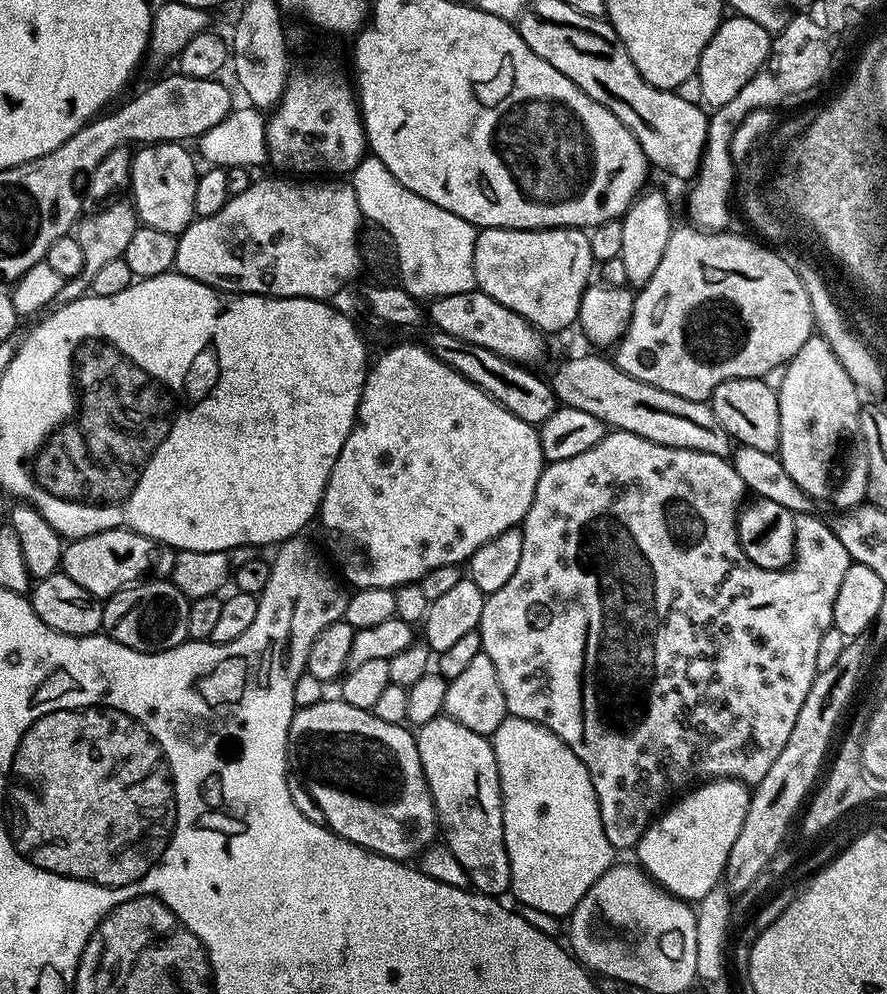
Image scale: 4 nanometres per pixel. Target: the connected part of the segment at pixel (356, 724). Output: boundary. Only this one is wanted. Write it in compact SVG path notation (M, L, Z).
M325 698L305 708L297 708L290 722L288 743L300 759L302 783L322 810L324 824L336 835L391 860L412 862L438 836L436 804L418 758L416 737L404 724L382 722L375 711L350 706L339 698Z

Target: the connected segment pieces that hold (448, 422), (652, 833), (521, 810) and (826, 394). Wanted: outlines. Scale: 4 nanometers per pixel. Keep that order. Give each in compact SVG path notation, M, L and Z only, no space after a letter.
M423 343L396 344L389 352L382 353L377 360L375 357L374 363L368 369L368 376L364 379L364 389L360 395L360 409L356 412L356 424L342 446L342 454L338 454L338 462L334 462L334 470L320 500L318 524L324 527L324 536L332 547L332 556L344 571L343 579L349 585L352 583L353 589L395 590L402 584L417 583L440 566L463 565L477 550L486 546L486 542L498 538L506 530L523 525L530 510L530 502L534 502L534 490L538 486L538 478L544 472L545 463L540 433L533 425L510 414L510 410L506 410L494 398L487 396L481 388L462 378L458 370L446 366L446 362L439 360Z
M712 778L685 791L642 834L634 849L639 867L655 884L679 900L699 902L706 898L706 894L717 889L724 875L730 846L734 846L734 838L738 838L742 822L746 822L749 799L749 785L727 778Z
M508 716L490 739L500 775L500 797L504 800L507 823L528 824L528 840L512 830L504 833L512 875L511 895L516 895L526 907L536 912L567 917L578 906L582 894L586 894L586 890L590 890L590 886L594 886L598 877L614 863L612 845L607 842L596 844L596 836L597 840L603 837L604 831L590 774L582 761L556 737L555 732L543 724L537 724L535 720Z
M813 334L806 342L806 346L802 346L802 350L798 350L798 354L794 354L794 358L789 360L783 369L780 384L778 383L778 406L780 407L780 447L778 455L782 466L786 466L786 474L790 474L790 478L794 480L798 487L814 502L820 500L824 504L833 504L836 508L844 508L840 510L851 510L859 508L865 503L868 495L868 459L866 458L866 450L864 449L864 440L860 437L860 409L862 401L860 401L861 393L858 391L855 382L846 374L846 370L838 358L834 354L832 348L824 341L823 336Z

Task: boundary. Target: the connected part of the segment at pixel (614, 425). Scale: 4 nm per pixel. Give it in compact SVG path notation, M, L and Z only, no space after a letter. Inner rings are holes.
M572 356L569 360L564 360L561 364L556 364L552 368L552 373L547 373L546 379L548 385L552 388L557 401L565 408L573 408L574 410L586 410L586 414L594 414L594 418L598 418L609 429L619 430L621 432L629 432L630 434L638 434L642 438L646 438L650 442L658 442L662 446L670 446L671 448L681 448L682 450L698 450L706 454L714 454L715 456L727 457L733 451L734 441L728 435L728 431L720 425L718 418L714 418L714 410L711 403L702 400L691 400L690 398L678 398L678 394L670 394L670 390L658 390L658 386L650 386L646 382L642 382L638 378L634 378L630 374L626 374L616 366L615 359L604 356Z

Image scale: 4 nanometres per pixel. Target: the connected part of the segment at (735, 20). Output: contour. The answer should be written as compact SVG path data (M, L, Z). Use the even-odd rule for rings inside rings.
M732 14L721 19L714 38L710 38L700 59L698 81L700 92L704 95L703 103L713 104L713 109L718 110L730 102L730 98L734 98L734 94L738 94L738 90L742 90L742 86L746 86L746 82L750 82L750 78L765 67L772 44L770 33L750 18Z

